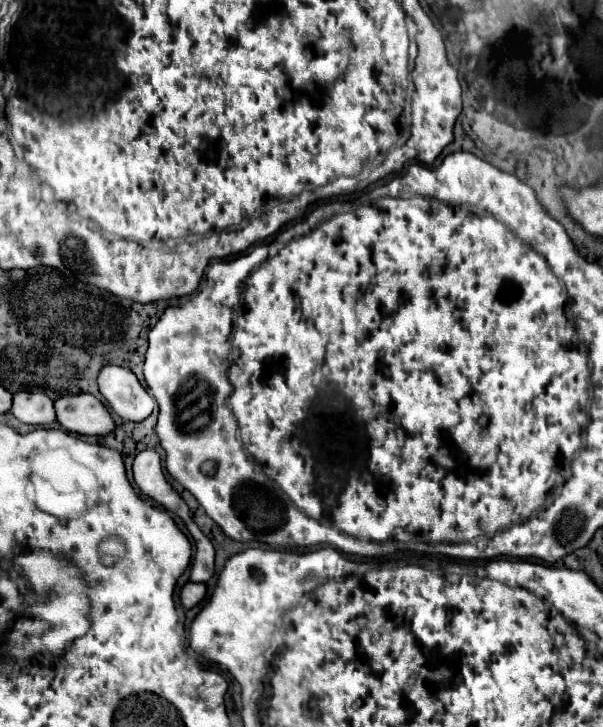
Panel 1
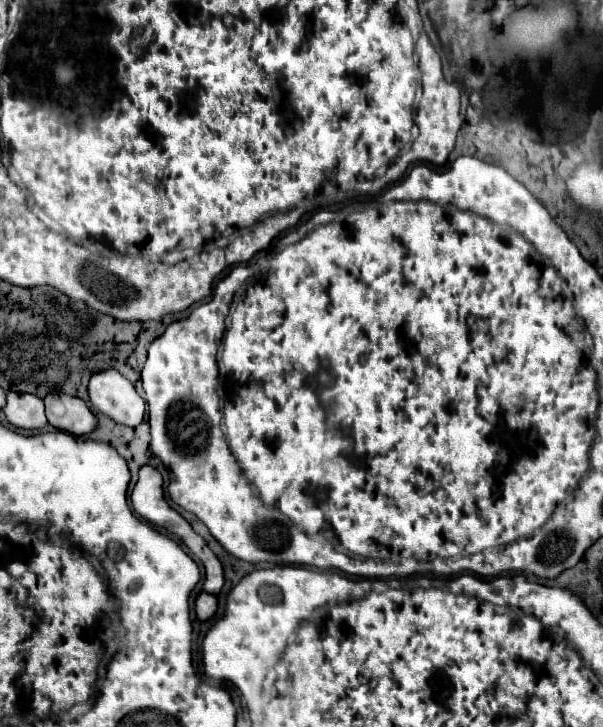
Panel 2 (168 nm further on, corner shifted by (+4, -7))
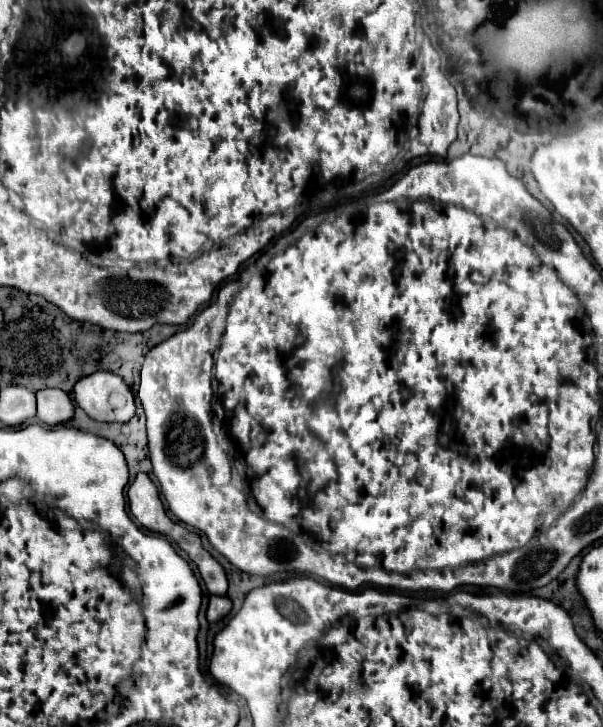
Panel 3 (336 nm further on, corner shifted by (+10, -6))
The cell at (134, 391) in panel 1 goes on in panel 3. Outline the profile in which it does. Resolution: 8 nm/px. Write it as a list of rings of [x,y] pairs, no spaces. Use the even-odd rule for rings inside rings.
[[[96,371],[74,385],[74,399],[88,417],[104,423],[124,423],[134,415],[134,397],[122,377]]]

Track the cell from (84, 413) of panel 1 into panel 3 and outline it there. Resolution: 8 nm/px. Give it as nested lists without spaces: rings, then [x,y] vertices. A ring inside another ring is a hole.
[[[40,389],[36,391],[38,399],[38,419],[46,425],[60,425],[72,419],[74,405],[62,389]]]

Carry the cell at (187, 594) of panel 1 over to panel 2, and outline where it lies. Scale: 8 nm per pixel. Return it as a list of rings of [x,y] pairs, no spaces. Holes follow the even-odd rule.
[[[206,592],[198,594],[198,598],[196,598],[196,602],[194,602],[194,610],[196,610],[196,618],[198,618],[198,620],[208,620],[208,618],[212,618],[212,616],[216,614],[216,608],[218,608],[216,596],[206,594]]]

